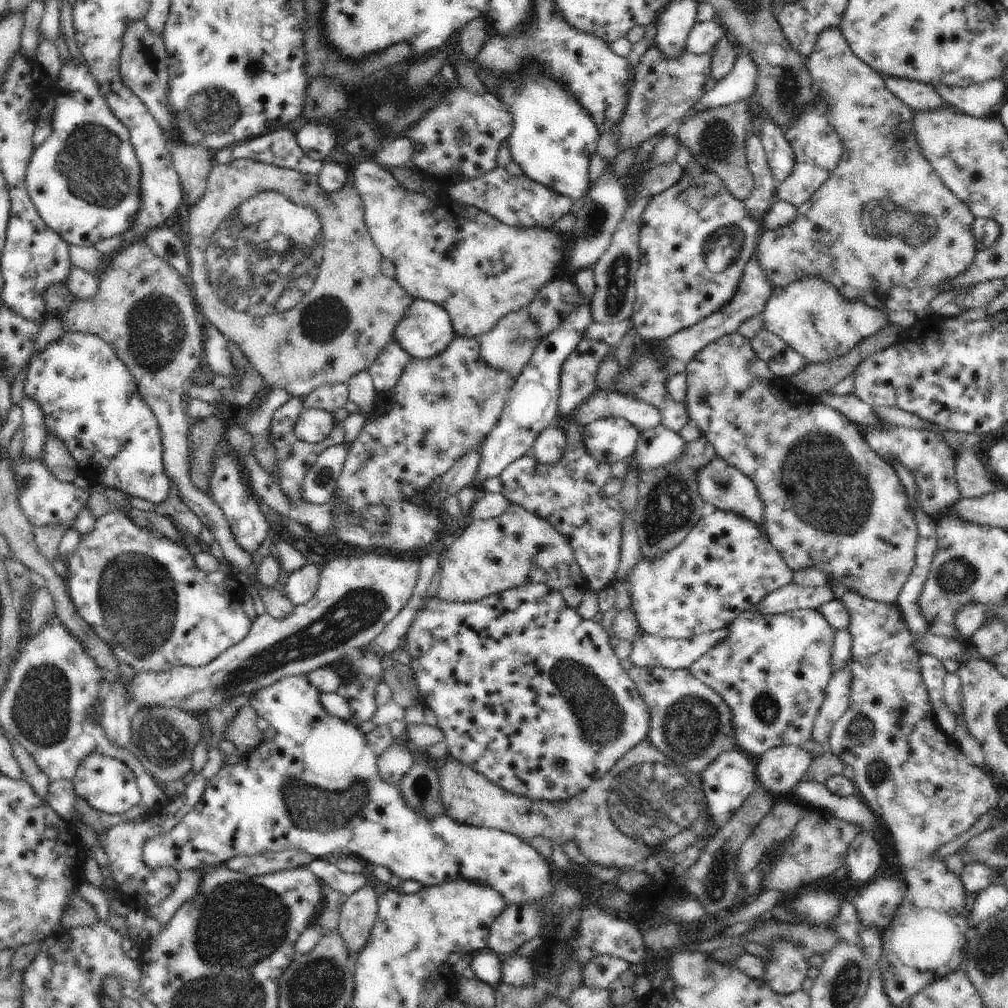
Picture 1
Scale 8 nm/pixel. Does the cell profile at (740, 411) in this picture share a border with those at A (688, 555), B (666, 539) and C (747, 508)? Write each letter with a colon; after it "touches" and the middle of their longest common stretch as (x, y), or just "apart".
A: touches (777, 550)
B: touches (710, 442)
C: touches (749, 479)

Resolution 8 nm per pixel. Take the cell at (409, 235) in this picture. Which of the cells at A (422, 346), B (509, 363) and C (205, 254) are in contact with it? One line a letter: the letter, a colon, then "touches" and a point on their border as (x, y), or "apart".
A: touches (443, 307)
B: touches (501, 319)
C: touches (365, 224)

